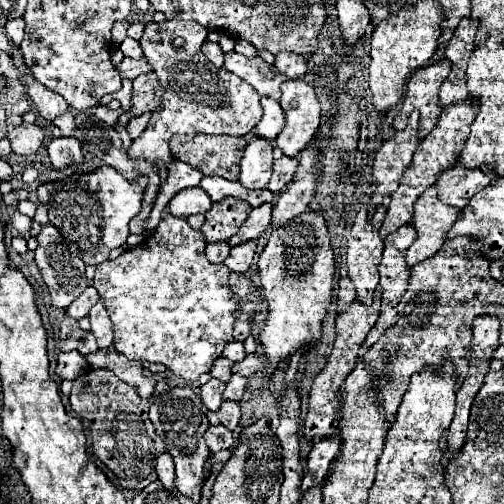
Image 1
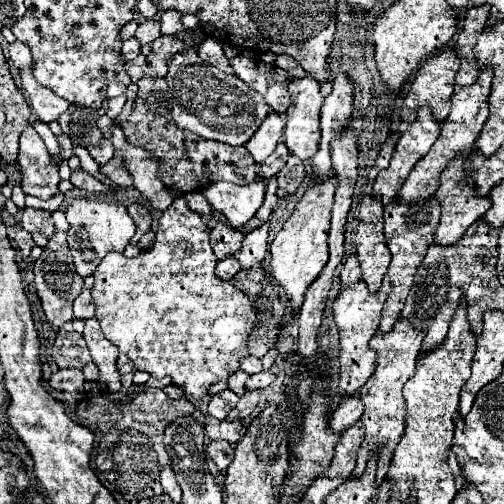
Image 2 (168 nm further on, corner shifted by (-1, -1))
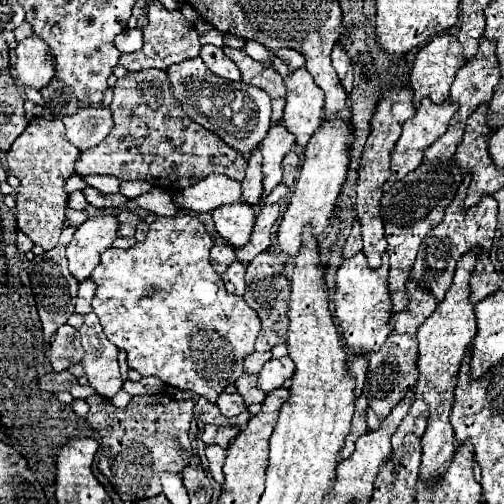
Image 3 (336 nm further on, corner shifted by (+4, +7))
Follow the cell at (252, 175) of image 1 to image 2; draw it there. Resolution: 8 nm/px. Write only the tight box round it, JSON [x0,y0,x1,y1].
[203,176,267,228]

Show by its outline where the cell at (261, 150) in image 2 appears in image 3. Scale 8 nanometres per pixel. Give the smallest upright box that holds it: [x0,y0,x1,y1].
[240,150,264,206]

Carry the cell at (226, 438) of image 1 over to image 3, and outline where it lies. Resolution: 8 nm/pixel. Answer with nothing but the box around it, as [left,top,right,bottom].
[206,446,226,486]

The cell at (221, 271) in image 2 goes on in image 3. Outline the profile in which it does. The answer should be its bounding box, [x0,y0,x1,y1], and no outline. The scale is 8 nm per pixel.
[222,262,246,296]

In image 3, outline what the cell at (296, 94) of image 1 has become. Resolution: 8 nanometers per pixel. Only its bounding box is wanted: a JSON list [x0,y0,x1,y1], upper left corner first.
[284,68,324,148]

